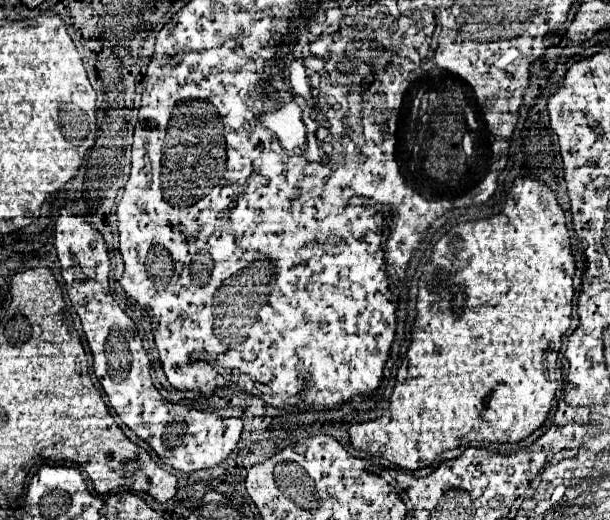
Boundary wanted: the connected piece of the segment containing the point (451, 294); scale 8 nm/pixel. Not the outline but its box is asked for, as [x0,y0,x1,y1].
[349,178,575,470]

